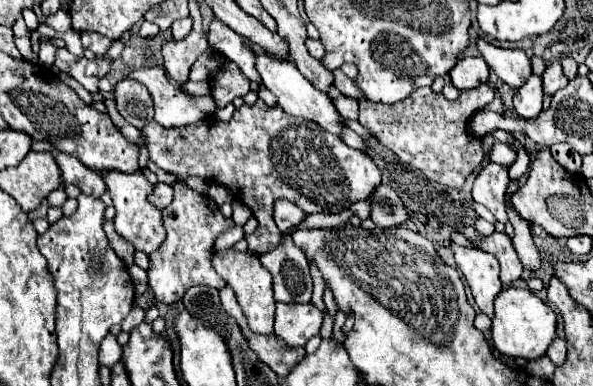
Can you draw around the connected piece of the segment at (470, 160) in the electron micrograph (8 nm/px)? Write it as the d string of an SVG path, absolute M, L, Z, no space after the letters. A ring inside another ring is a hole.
M490 83L472 89L472 91L462 91L460 97L456 101L446 101L444 95L432 93L430 87L426 89L418 89L414 91L410 97L394 103L394 105L382 105L382 103L372 103L372 101L360 101L360 117L358 121L382 143L386 145L390 151L394 151L402 163L408 163L416 169L420 169L428 179L438 181L446 187L462 187L468 179L470 173L474 173L480 163L484 161L486 153L484 153L484 143L480 137L472 135L468 125L470 119L474 117L476 111L484 109L486 105L490 105L494 101L494 87Z

